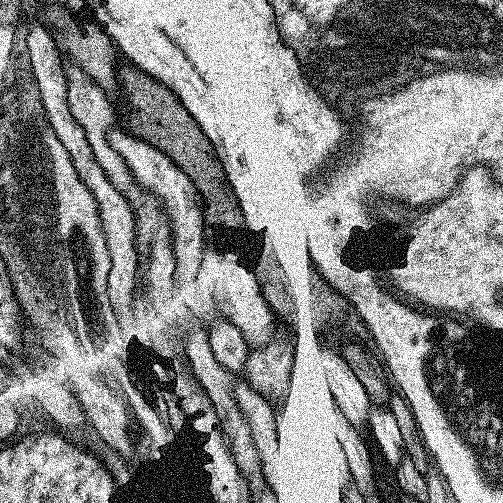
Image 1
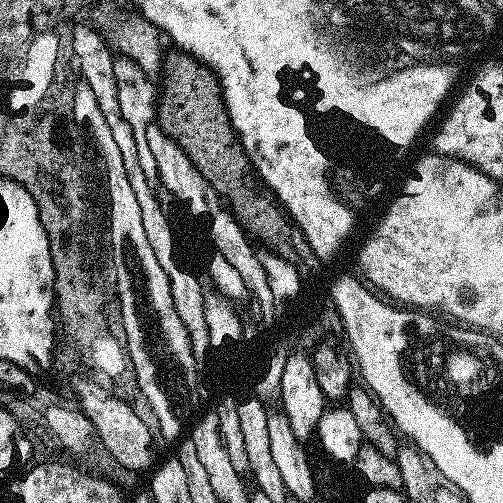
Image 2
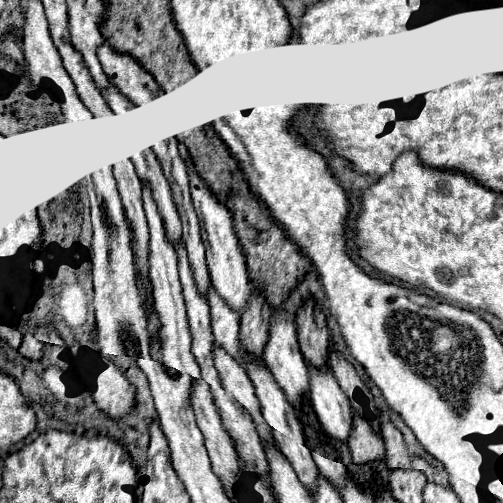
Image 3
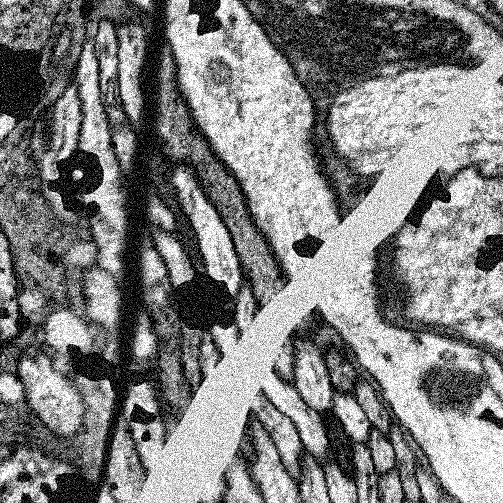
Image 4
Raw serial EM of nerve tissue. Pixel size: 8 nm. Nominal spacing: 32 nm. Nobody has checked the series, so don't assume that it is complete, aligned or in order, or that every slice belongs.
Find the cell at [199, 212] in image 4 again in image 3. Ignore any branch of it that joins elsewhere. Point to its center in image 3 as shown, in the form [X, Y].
[226, 268]

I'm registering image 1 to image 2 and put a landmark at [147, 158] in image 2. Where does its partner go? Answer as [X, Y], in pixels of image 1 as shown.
[109, 158]

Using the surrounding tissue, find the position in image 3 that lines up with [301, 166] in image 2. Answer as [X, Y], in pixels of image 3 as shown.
[252, 120]

